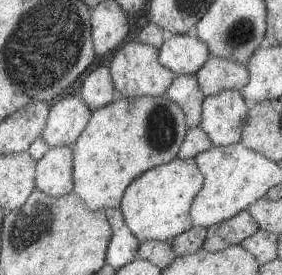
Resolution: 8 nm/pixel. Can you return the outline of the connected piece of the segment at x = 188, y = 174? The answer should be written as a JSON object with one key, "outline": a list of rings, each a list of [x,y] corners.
{"outline":[[[193,158],[172,159],[132,179],[132,182],[129,182],[123,190],[118,208],[121,210],[124,224],[139,243],[170,241],[177,234],[193,227],[194,224],[189,217],[189,208],[192,199],[202,186],[203,176]]]}

